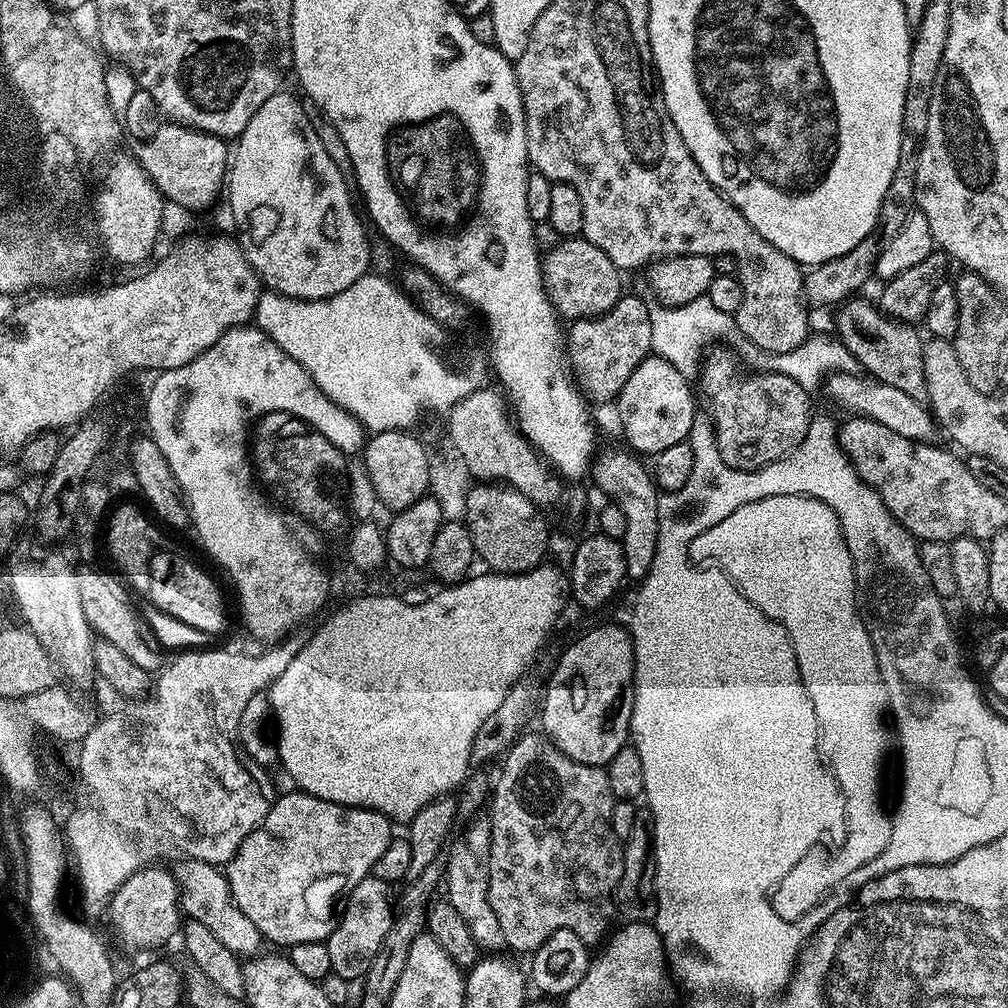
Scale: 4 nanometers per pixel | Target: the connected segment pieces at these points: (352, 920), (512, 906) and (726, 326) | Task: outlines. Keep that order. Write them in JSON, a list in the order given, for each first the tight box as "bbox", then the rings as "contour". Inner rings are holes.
[{"bbox":[327,876,394,982],"contour":[[[367,876],[347,893],[343,901],[344,913],[339,913],[338,923],[333,927],[327,938],[330,950],[330,966],[333,973],[340,975],[349,982],[359,981],[368,973],[368,967],[374,962],[376,951],[386,938],[386,930],[390,930],[394,915],[394,904],[388,901],[390,885],[377,876]]]},{"bbox":[490,735,624,952],"contour":[[[521,735],[508,749],[499,765],[500,777],[496,780],[496,789],[490,792],[491,887],[494,889],[498,921],[502,924],[507,947],[516,952],[535,952],[543,946],[546,938],[550,938],[550,934],[558,930],[570,930],[578,934],[584,944],[596,946],[613,927],[614,893],[624,873],[622,841],[612,829],[614,797],[610,790],[610,778],[603,767],[574,762],[574,758],[554,747],[547,736],[528,735]]]},{"bbox":[648,294,739,377],"contour":[[[705,294],[680,305],[663,305],[654,300],[648,304],[651,326],[652,352],[666,358],[682,375],[693,377],[703,359],[704,349],[712,342],[732,342],[739,337],[735,317],[722,310],[717,310]]]}]

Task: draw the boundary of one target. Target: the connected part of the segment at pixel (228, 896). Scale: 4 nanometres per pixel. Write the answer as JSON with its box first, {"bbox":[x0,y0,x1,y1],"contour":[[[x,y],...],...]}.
{"bbox":[174,858,266,956],"contour":[[[184,858],[179,862],[181,864],[174,868],[174,875],[180,881],[183,915],[188,920],[202,922],[202,926],[206,926],[206,930],[210,930],[210,934],[214,934],[214,938],[218,938],[226,946],[226,950],[230,950],[235,956],[260,956],[260,947],[265,947],[266,944],[265,938],[258,930],[258,926],[254,926],[254,922],[250,922],[250,918],[246,918],[246,914],[238,910],[228,885],[227,875],[217,865],[207,864],[201,860]]]}

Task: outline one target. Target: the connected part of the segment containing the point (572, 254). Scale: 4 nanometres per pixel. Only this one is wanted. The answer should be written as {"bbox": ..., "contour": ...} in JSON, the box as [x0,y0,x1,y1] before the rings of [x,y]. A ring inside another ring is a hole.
{"bbox":[542,238,622,322],"contour":[[[564,238],[561,239],[559,244],[555,244],[553,248],[547,249],[546,255],[542,260],[544,266],[544,288],[548,291],[548,297],[550,302],[555,306],[557,313],[565,321],[571,322],[574,320],[580,320],[583,316],[601,316],[606,310],[610,310],[620,300],[622,295],[622,289],[620,289],[620,276],[622,276],[621,269],[614,266],[614,262],[610,262],[610,258],[606,258],[606,254],[602,254],[602,250],[598,250],[598,246],[594,246],[594,242],[585,240],[583,238]]]}

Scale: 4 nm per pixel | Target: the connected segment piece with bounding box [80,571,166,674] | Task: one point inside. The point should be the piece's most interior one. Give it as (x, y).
(108, 608)

